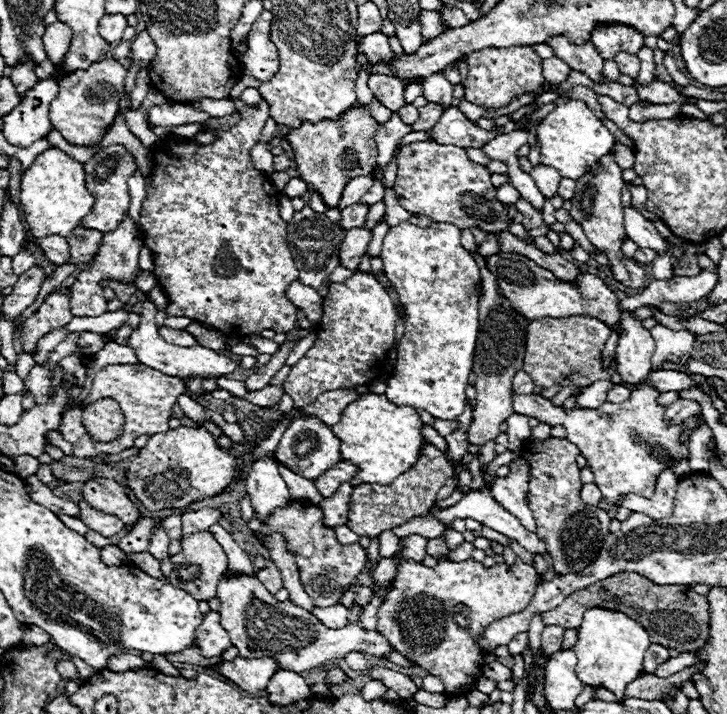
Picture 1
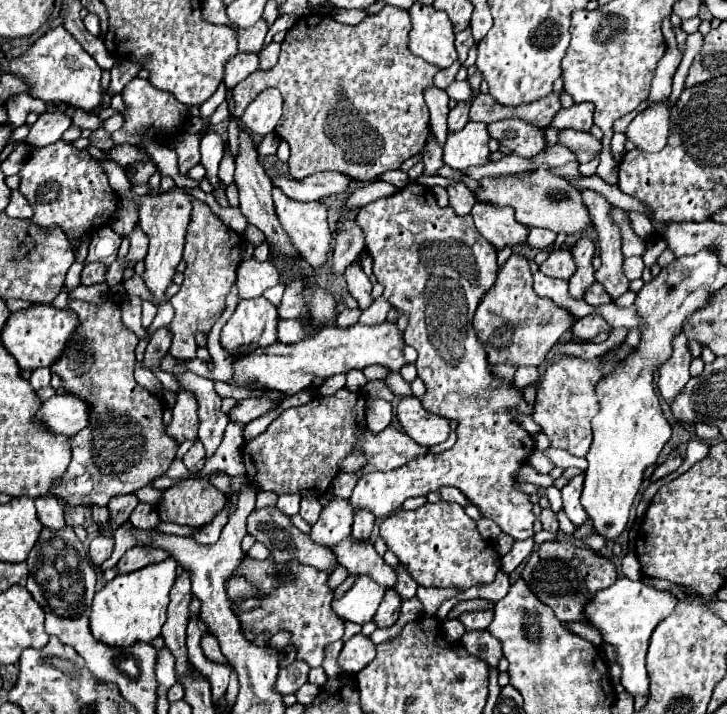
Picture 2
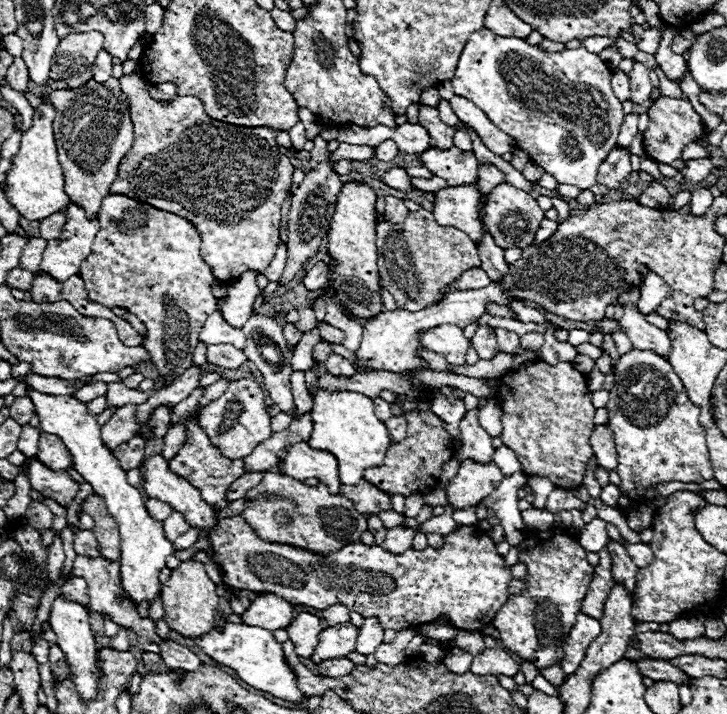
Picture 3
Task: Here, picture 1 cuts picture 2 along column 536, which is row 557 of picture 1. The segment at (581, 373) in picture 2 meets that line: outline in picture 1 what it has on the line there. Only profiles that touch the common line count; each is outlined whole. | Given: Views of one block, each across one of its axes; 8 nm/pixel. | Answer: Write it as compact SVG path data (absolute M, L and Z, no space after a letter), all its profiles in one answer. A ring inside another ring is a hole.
M410 534L398 540L398 552L394 554L400 562L406 560L414 560L414 562L422 562L422 558L426 556L426 544L428 538L418 536L418 534Z

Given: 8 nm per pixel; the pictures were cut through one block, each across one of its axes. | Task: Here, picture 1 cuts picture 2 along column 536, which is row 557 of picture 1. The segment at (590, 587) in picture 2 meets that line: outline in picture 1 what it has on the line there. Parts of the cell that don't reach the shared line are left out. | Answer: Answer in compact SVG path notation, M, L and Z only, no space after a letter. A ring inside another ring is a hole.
M546 438L542 442L529 442L524 456L530 464L530 482L528 482L528 508L536 520L536 534L548 542L550 568L556 574L576 574L590 566L604 544L604 538L610 534L610 516L608 512L588 506L580 500L580 468L576 456L580 450L558 438Z

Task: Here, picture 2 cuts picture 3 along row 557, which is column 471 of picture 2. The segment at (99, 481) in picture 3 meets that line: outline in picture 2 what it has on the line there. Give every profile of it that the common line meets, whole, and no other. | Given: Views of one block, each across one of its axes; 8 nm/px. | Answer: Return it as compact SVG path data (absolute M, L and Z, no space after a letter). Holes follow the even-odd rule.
M468 122L458 134L448 134L444 146L444 164L454 170L490 164L488 126L484 122Z

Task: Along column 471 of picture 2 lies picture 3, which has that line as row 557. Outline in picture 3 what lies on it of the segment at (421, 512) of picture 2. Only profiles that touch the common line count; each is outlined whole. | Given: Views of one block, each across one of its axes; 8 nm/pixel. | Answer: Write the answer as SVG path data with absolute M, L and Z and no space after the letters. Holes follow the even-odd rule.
M552 526L546 532L530 530L516 546L518 562L526 564L526 588L514 594L496 612L492 624L500 632L502 644L518 654L522 660L530 660L536 668L552 666L562 658L562 644L566 634L576 622L576 610L588 592L594 568L588 564L586 552L564 526Z

